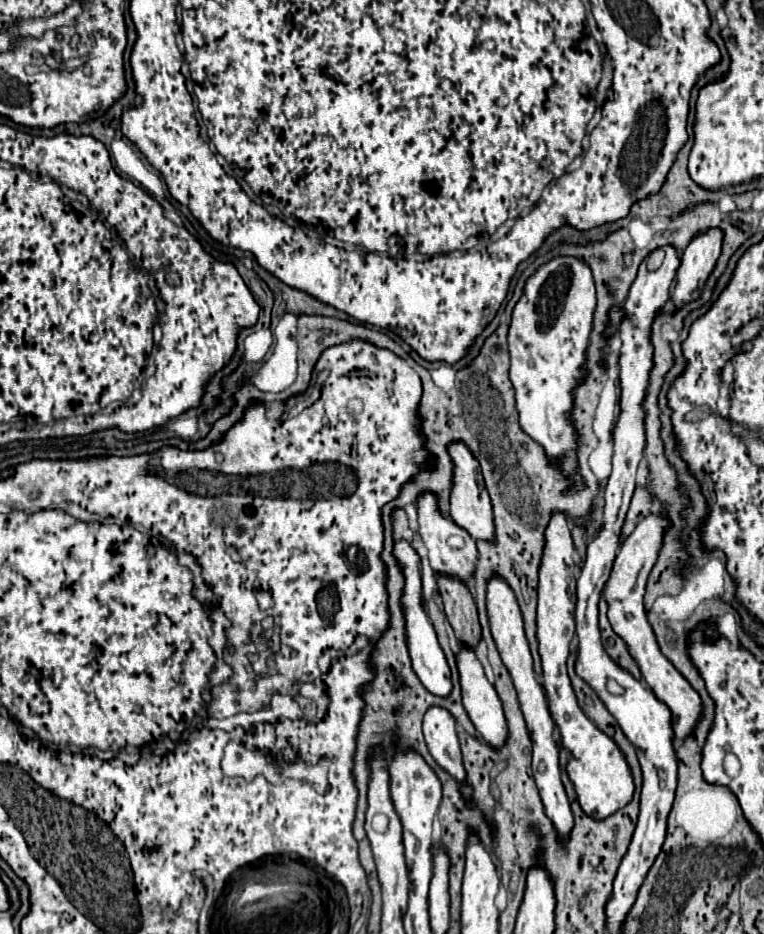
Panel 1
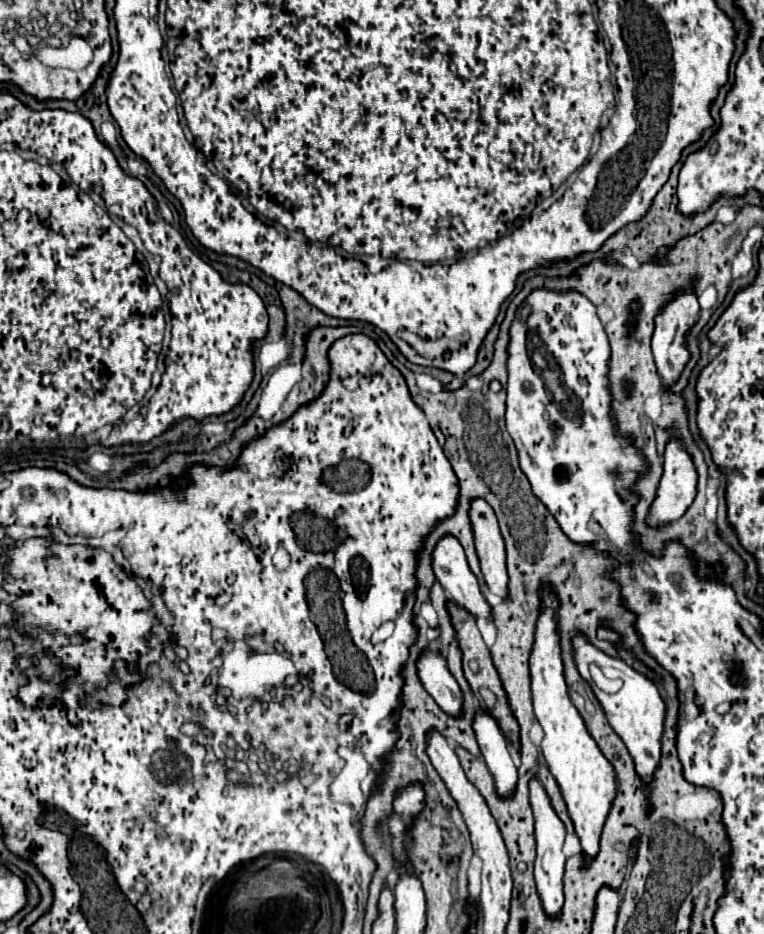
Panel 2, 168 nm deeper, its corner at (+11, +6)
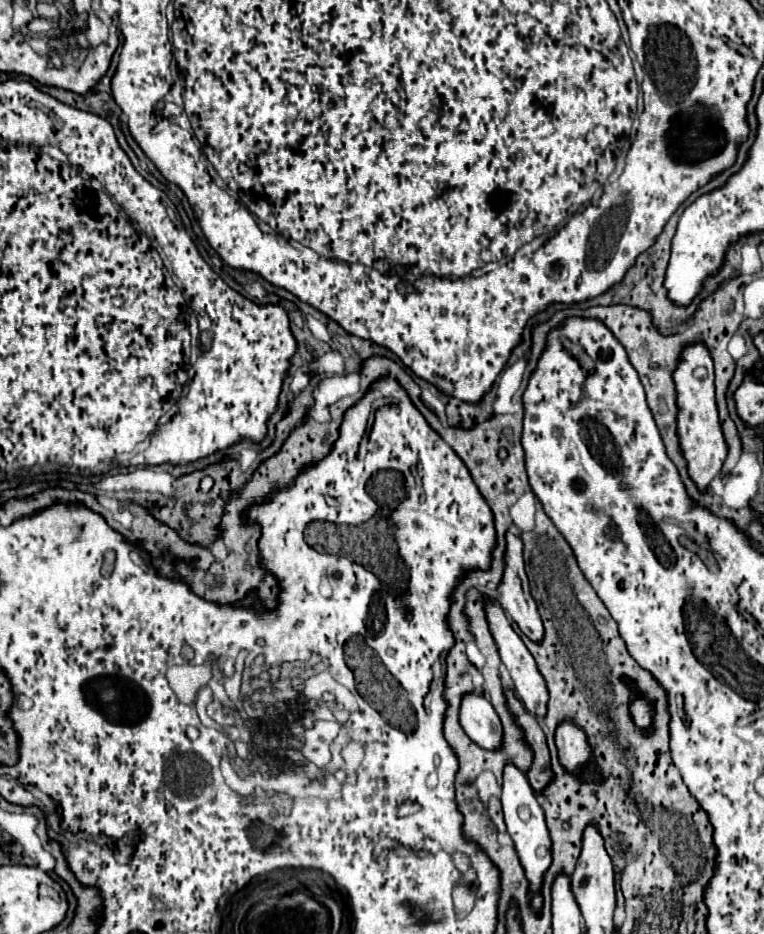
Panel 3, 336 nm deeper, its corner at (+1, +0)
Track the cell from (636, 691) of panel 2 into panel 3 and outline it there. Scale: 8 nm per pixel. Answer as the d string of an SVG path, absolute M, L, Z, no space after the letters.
M644 698L634 700L634 704L632 704L632 716L634 716L634 722L642 730L650 730L650 726L652 726L652 706L648 704L648 700L644 700Z

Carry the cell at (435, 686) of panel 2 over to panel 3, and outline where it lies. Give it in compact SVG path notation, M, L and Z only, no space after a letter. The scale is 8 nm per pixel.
M468 694L462 698L460 724L464 732L486 750L502 748L502 722L494 706L484 696Z

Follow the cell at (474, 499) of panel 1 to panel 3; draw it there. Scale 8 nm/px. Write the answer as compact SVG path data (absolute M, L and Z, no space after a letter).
M508 532L506 542L508 542L506 556L504 556L506 570L498 586L500 592L498 604L520 626L522 634L526 634L532 642L540 642L544 638L544 626L536 610L536 602L532 600L530 594L530 584L524 570L524 558L522 558L522 540L512 532Z

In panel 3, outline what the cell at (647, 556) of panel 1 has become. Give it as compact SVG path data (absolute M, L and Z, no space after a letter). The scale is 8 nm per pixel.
M692 344L684 348L678 368L674 372L674 382L676 382L678 408L680 408L680 414L678 414L680 448L688 462L690 478L700 486L700 490L706 490L726 460L728 444L722 434L718 406L716 406L714 366L704 344Z

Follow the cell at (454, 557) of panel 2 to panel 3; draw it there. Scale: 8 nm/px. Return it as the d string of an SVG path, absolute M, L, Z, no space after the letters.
M488 602L486 614L488 614L488 624L490 624L490 630L492 630L492 636L494 636L496 644L498 644L498 650L500 650L500 658L502 658L504 666L508 668L508 672L510 672L510 676L514 680L514 686L516 686L516 692L518 692L522 704L526 706L526 710L530 714L534 714L538 720L542 720L546 716L546 710L548 710L548 688L544 684L544 676L540 676L540 670L538 670L532 654L528 652L528 648L524 646L520 636L512 630L510 618L506 616L506 612L500 606Z

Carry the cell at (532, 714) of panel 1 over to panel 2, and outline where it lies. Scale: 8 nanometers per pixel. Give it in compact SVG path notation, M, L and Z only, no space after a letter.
M532 778L528 782L530 788L530 804L532 804L532 812L534 812L534 832L536 832L536 868L534 868L534 876L536 876L536 886L538 886L538 894L542 898L542 906L546 910L546 914L554 916L562 904L564 904L564 894L562 894L562 874L564 874L564 862L566 856L562 852L564 846L564 836L566 830L562 826L562 820L558 818L558 814L554 812L550 798L544 790L544 786L540 784L538 778Z

